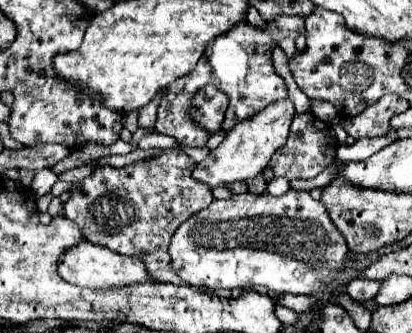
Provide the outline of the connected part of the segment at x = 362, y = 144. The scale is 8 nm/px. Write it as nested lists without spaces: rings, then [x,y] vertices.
[[[389,130],[387,138],[367,138],[367,140],[357,140],[353,146],[349,146],[349,150],[337,150],[337,158],[339,160],[363,160],[363,158],[369,158],[371,154],[375,154],[379,148],[391,144],[395,140],[395,130]]]

